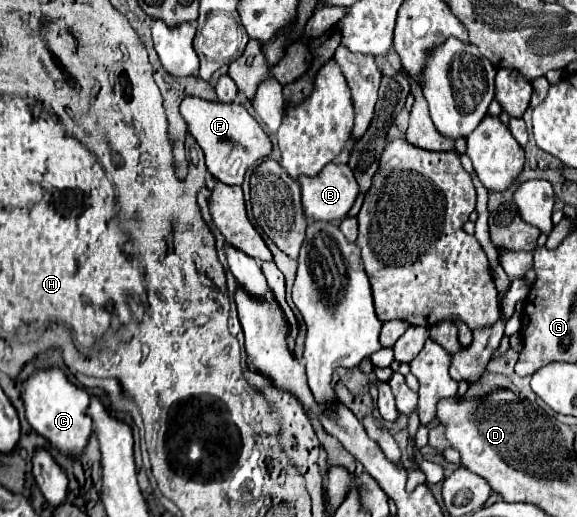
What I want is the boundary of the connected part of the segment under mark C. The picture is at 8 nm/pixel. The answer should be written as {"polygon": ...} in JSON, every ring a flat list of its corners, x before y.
{"polygon":[[60,369,34,371,24,383,24,407,26,419,32,429,50,441,52,447,62,451,66,457,80,457,92,435,92,417,88,417,90,395,80,391,68,381]]}

